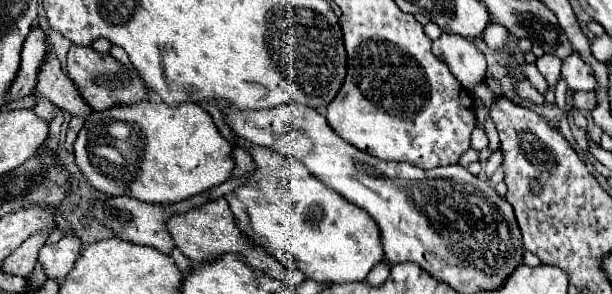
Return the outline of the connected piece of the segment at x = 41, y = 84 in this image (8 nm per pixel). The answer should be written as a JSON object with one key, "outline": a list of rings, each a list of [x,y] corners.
{"outline":[[[54,50],[46,52],[46,58],[38,70],[36,92],[40,96],[52,100],[54,104],[58,104],[58,108],[70,112],[72,116],[86,118],[90,114],[88,104],[84,104],[84,100],[78,96],[78,90],[74,88],[70,78],[66,78],[62,74],[62,68],[60,68],[60,62],[58,62]]]}

